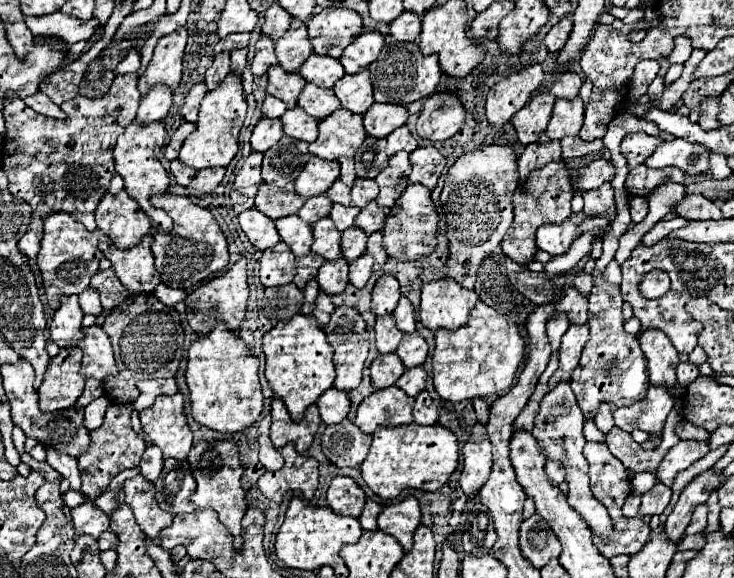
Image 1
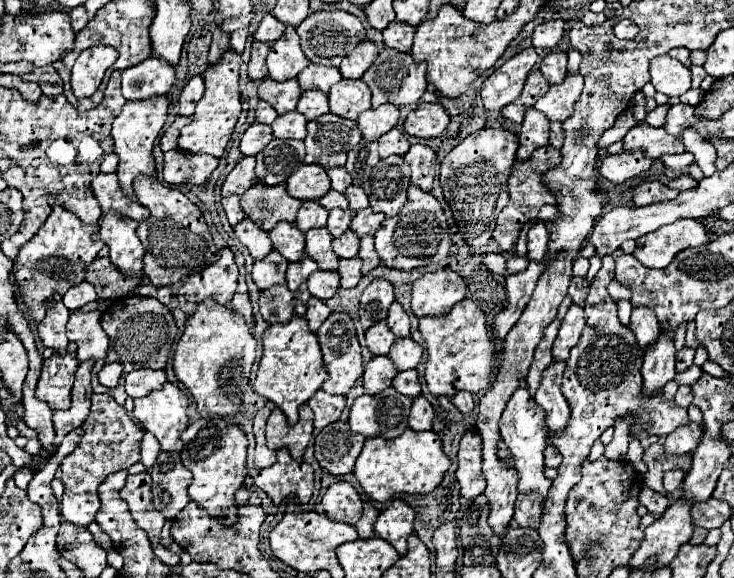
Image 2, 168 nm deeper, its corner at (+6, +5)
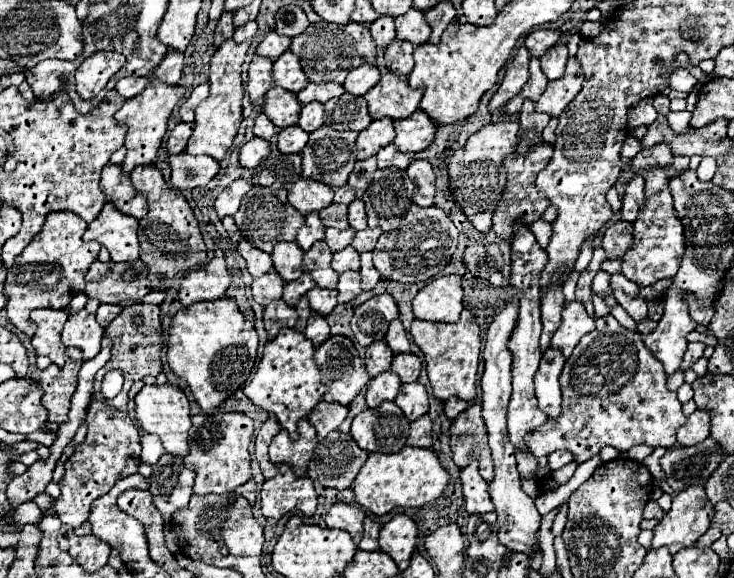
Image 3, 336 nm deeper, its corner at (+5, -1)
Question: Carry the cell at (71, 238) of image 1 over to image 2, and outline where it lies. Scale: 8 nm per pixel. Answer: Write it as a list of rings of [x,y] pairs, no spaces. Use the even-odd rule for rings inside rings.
[[[55,205],[47,221],[41,225],[37,235],[27,241],[19,255],[13,259],[13,279],[19,285],[19,295],[23,297],[27,309],[35,311],[35,305],[43,305],[51,293],[65,295],[69,287],[77,285],[85,277],[85,267],[97,257],[101,247],[101,239],[93,239],[99,231],[99,225],[85,225],[77,215]]]

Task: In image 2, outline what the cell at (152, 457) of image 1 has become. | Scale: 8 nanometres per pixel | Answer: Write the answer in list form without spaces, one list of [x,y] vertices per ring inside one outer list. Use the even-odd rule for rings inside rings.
[[[145,433],[143,441],[141,441],[141,463],[143,463],[145,467],[151,467],[151,465],[155,463],[155,459],[157,459],[159,451],[161,451],[159,441],[157,441],[153,435]]]

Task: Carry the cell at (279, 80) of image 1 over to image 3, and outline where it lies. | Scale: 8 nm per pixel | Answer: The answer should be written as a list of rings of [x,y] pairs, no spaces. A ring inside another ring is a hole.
[[[272,87],[266,95],[264,95],[264,105],[262,111],[268,115],[268,119],[284,129],[290,127],[294,123],[298,123],[298,115],[300,115],[300,101],[296,99],[296,93],[286,91],[282,87]]]

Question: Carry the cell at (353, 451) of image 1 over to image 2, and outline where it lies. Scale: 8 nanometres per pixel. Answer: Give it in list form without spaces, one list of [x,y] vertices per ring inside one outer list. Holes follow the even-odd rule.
[[[319,431],[315,435],[315,459],[331,475],[353,471],[365,437],[351,431]]]

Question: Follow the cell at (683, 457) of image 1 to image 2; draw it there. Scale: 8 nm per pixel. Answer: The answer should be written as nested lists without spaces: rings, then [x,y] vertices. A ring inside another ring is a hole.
[[[687,423],[683,427],[677,427],[667,439],[665,439],[665,451],[673,453],[673,455],[683,455],[683,453],[691,453],[693,449],[697,449],[699,441],[703,435],[703,427],[697,423]]]

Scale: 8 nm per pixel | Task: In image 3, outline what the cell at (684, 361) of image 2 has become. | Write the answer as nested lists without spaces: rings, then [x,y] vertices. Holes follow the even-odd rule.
[[[690,343],[688,345],[688,351],[686,351],[686,355],[684,355],[684,359],[682,359],[682,365],[680,365],[680,369],[682,371],[686,371],[686,369],[690,369],[700,357],[702,357],[702,353],[704,353],[704,349],[706,349],[706,345],[702,345],[702,343]]]

